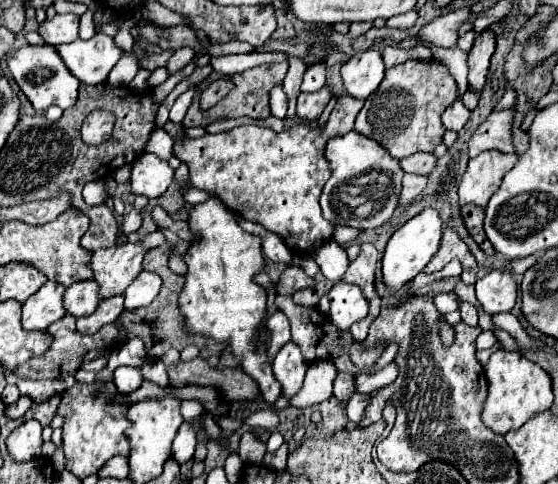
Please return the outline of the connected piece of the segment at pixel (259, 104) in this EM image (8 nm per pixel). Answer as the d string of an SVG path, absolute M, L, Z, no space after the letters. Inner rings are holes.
M281 62L281 64L263 64L259 68L251 68L251 70L245 70L241 74L233 74L227 76L227 80L233 82L233 88L231 92L219 100L213 108L209 110L201 110L199 108L199 100L201 100L201 92L207 88L207 80L203 84L199 84L199 92L197 96L193 98L191 106L189 106L189 112L185 114L183 118L183 126L203 126L207 128L209 124L217 122L217 120L223 120L223 118L239 118L239 116L251 116L251 118L267 118L271 114L269 110L269 92L273 86L279 86L283 84L283 78L287 74L287 62Z

